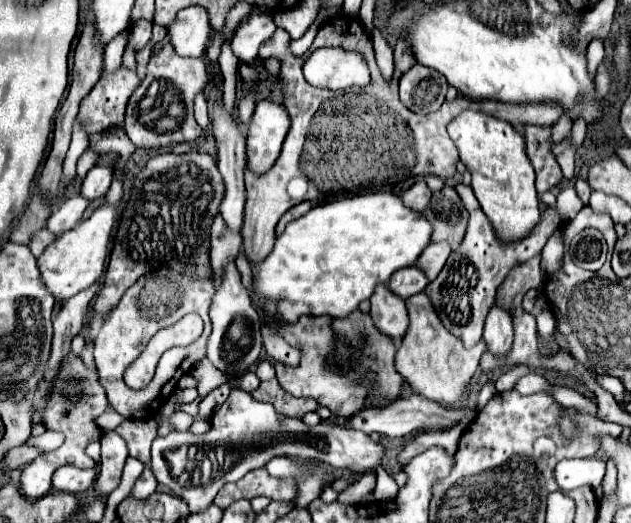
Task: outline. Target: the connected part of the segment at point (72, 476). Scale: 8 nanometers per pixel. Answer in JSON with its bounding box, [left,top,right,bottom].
[53,465,97,493]

